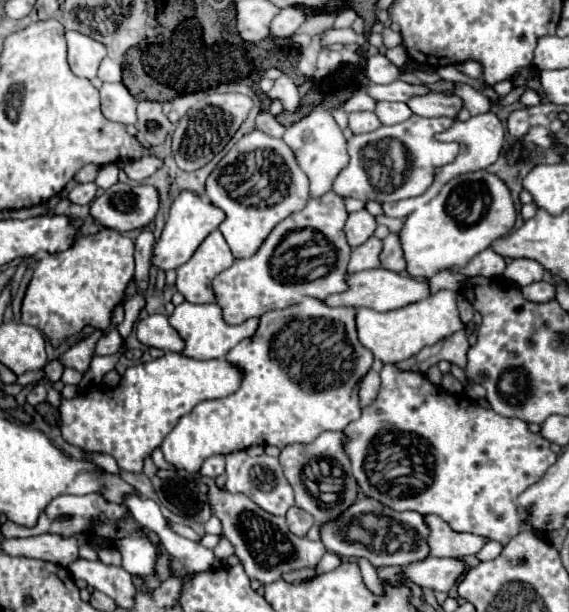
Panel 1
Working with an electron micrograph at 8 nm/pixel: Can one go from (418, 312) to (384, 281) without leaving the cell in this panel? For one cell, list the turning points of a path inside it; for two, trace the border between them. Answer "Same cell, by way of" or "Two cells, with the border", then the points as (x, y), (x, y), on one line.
Two cells, with the border (377, 312), (389, 312), (390, 310), (403, 308), (408, 306), (408, 304), (428, 298), (431, 293)

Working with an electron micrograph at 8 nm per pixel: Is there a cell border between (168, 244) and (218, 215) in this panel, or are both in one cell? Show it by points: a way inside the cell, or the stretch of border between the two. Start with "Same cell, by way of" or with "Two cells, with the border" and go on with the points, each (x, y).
Same cell, by way of (195, 223)

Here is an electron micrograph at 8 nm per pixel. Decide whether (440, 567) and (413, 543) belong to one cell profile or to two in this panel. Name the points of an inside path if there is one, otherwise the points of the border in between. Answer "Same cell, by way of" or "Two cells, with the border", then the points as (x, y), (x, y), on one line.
Two cells, with the border (402, 567), (420, 560), (425, 560), (429, 555)

